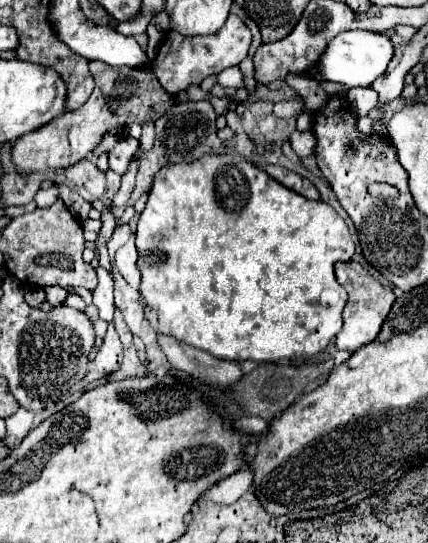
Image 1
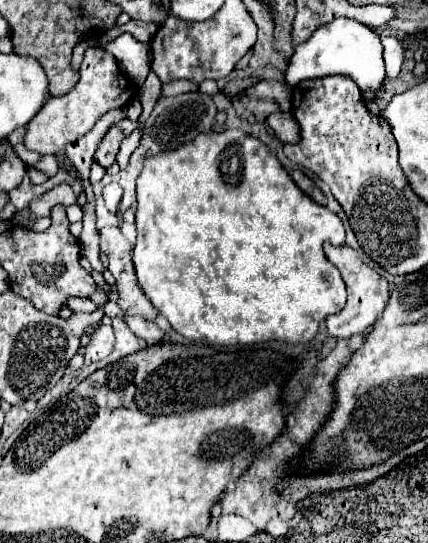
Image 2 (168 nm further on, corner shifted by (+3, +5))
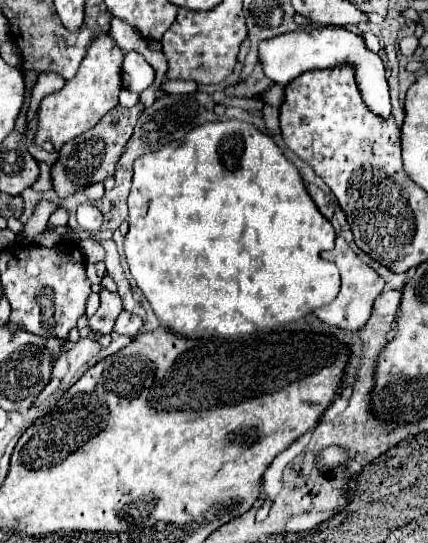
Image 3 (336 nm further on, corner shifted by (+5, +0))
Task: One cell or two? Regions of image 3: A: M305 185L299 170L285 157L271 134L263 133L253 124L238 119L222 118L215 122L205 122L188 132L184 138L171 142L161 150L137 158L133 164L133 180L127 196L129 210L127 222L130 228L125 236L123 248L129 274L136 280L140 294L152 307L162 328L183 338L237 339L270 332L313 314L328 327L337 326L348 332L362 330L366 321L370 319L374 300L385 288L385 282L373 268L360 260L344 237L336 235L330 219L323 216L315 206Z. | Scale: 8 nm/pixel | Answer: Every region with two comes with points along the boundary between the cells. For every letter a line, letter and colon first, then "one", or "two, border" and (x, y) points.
A: two, border (337, 236), (334, 246), (321, 256), (337, 267), (339, 290), (332, 301), (313, 313)

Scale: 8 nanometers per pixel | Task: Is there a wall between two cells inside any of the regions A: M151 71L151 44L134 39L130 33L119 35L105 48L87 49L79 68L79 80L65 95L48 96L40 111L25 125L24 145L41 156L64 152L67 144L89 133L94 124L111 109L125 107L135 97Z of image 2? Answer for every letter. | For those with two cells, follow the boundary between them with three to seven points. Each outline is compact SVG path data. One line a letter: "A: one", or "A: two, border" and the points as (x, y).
A: two, border (104, 50), (111, 54), (118, 67), (136, 88)

